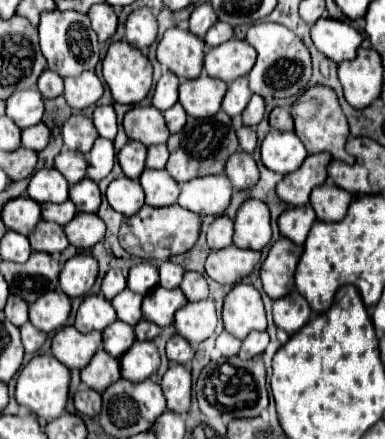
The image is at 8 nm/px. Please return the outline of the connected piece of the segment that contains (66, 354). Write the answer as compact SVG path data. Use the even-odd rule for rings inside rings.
M62 327L52 339L52 355L68 369L84 369L96 351L102 349L102 333L80 333L76 327Z

